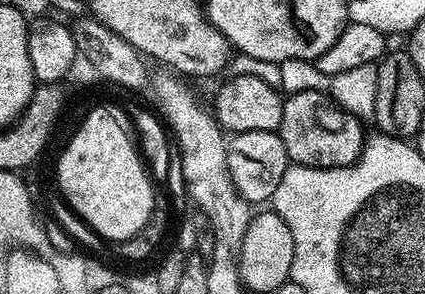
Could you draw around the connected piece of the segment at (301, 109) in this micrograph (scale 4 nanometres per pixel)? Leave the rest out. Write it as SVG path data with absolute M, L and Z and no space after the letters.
M310 89L286 94L277 130L285 143L288 162L304 169L340 169L358 161L365 144L364 122L342 109L324 90Z

